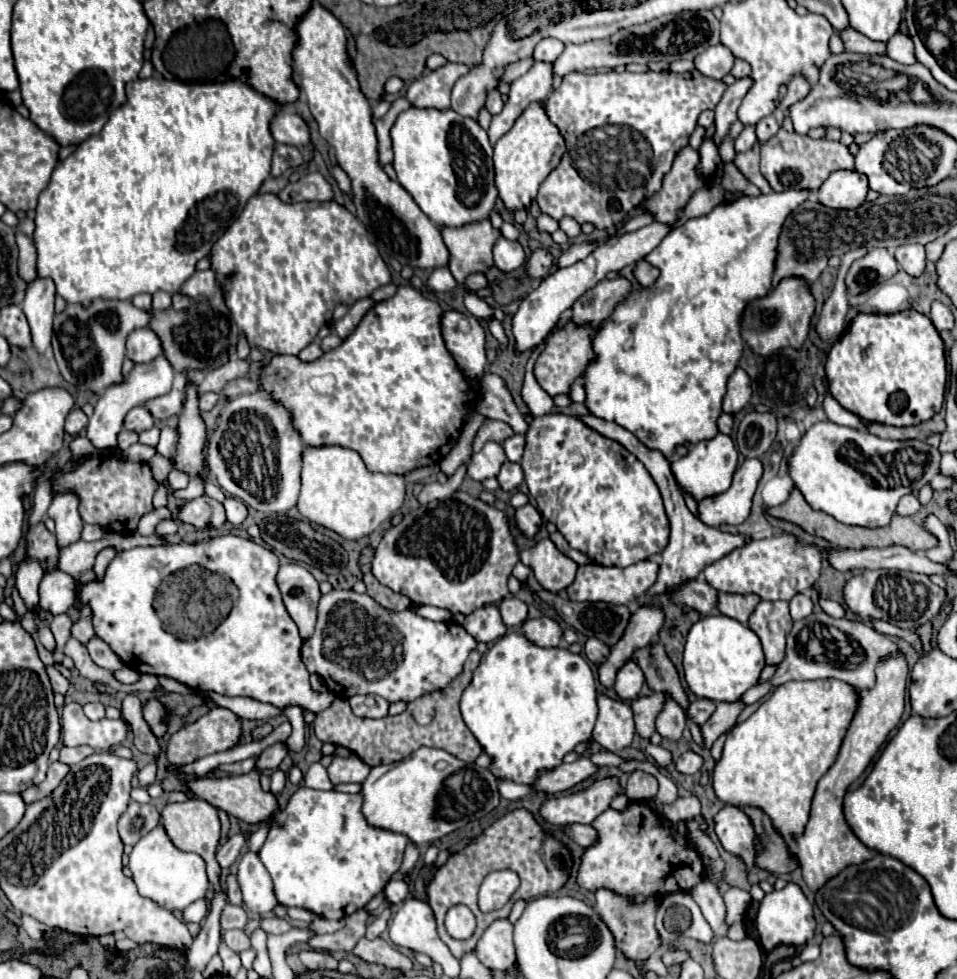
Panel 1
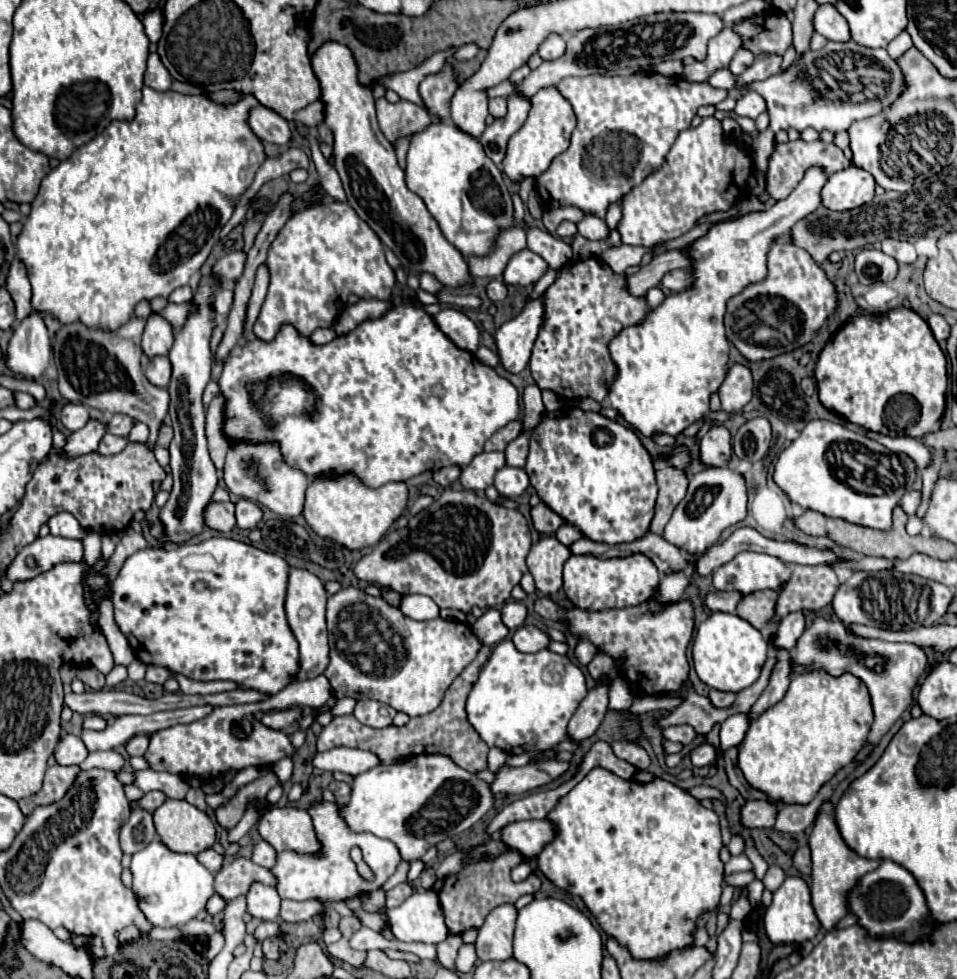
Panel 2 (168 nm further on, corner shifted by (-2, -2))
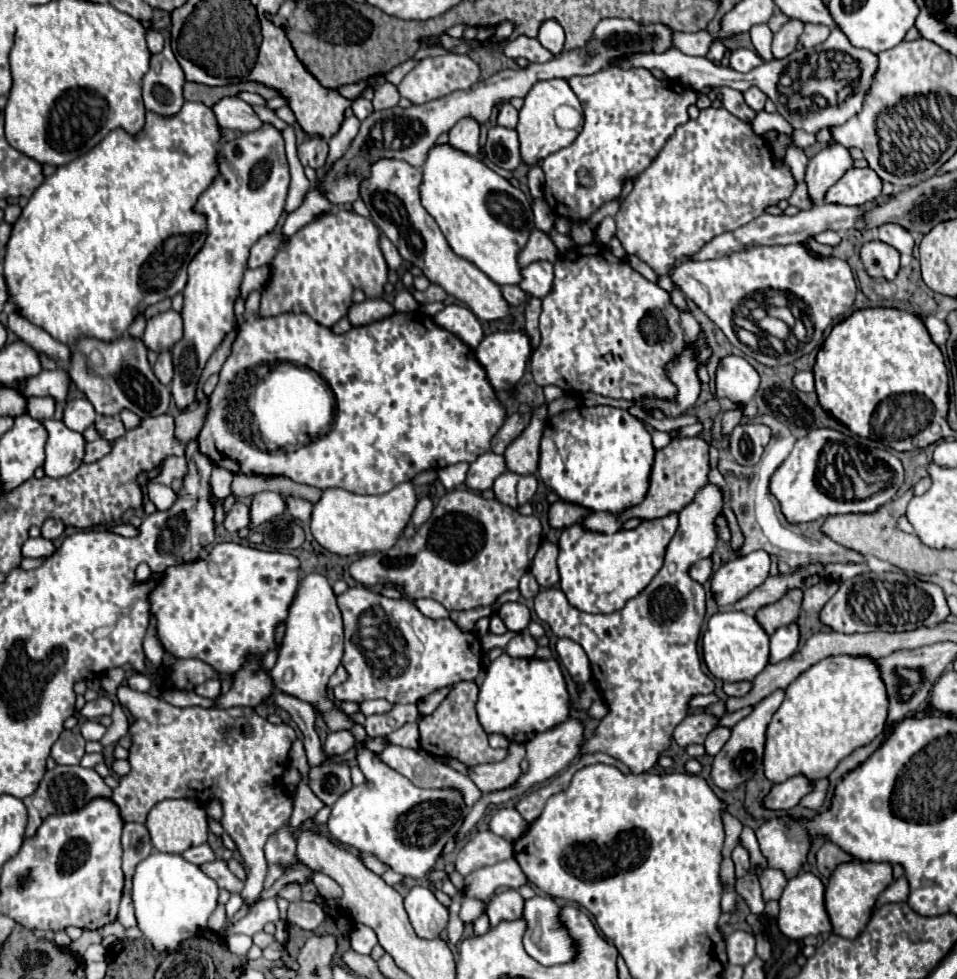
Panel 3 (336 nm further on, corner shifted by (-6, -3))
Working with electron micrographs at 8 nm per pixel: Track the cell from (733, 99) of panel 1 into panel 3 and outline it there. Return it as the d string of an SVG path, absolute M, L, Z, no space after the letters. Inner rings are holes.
M790 19L788 23L784 23L772 41L774 57L782 59L782 57L790 55L796 49L796 43L798 43L802 31L804 31L804 23L800 19Z

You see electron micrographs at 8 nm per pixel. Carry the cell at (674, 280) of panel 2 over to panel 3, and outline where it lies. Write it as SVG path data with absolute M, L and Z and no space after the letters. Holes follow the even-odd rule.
M802 243L750 247L746 251L736 251L730 257L708 259L708 261L688 259L682 261L670 277L682 289L682 293L688 299L692 299L724 331L724 335L730 339L734 347L738 347L742 353L770 367L774 366L774 363L779 363L777 356L754 351L748 345L740 343L740 339L736 337L732 317L740 299L748 297L754 291L766 291L766 289L782 289L800 297L810 309L808 317L816 329L816 337L820 339L824 329L832 323L832 319L846 313L856 297L856 283L850 265L838 257L818 257L810 253L808 247Z

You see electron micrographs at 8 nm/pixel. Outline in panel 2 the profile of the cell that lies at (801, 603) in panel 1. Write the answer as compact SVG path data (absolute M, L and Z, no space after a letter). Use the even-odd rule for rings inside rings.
M792 612L786 618L782 618L778 632L776 632L776 640L774 644L778 648L794 648L798 636L804 632L804 614L802 612Z

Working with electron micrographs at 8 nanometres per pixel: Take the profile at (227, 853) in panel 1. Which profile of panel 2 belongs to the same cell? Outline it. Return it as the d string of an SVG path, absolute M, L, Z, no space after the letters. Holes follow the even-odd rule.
M212 848L204 850L202 854L198 854L198 860L200 860L212 874L216 874L216 872L222 868L222 864L224 864L224 856L218 854L218 852L214 852Z

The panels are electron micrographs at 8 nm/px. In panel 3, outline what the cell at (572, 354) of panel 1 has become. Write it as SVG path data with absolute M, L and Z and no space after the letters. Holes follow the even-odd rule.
M590 243L574 247L558 257L554 263L554 289L542 299L540 333L540 347L530 361L530 371L540 387L556 385L566 395L594 391L610 399L640 399L642 395L674 399L674 383L666 379L662 367L686 347L684 329L680 327L680 311L670 301L668 291L650 283L624 259L612 255L606 245Z

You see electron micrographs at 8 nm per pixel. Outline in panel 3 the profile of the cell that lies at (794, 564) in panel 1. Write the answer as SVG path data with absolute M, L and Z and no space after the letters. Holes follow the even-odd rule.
M754 551L744 557L728 561L712 575L712 595L720 607L738 603L754 587L760 587L770 571L770 557L766 551Z

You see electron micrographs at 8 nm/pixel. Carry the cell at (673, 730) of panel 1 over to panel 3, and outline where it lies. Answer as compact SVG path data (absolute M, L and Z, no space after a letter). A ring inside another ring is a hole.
M696 711L690 713L674 731L674 741L680 747L688 747L692 743L704 743L706 735L718 725L718 717L706 713L706 711Z

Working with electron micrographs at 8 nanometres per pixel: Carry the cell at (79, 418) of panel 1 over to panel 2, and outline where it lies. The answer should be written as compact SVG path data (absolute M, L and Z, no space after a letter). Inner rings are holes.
M66 404L66 406L62 406L60 420L70 432L74 432L74 430L80 430L82 426L86 426L90 416L88 416L86 406L82 406L82 404Z

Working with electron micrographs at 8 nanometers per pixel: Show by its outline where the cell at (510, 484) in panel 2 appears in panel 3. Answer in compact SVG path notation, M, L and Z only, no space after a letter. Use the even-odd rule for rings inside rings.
M534 475L520 477L520 481L516 483L516 507L528 503L528 501L534 497L536 487L538 487L538 481L536 481Z

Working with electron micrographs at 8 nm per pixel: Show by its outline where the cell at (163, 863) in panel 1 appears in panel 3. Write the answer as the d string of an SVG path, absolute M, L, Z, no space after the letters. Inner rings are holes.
M154 851L136 867L132 901L142 937L156 953L164 955L206 927L218 905L218 885L204 875L198 865L188 863L180 855Z

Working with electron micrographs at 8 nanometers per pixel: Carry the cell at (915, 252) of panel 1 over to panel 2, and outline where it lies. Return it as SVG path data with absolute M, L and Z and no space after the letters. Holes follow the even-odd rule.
M882 240L882 252L898 260L900 264L912 264L916 262L916 250L910 242L900 240Z

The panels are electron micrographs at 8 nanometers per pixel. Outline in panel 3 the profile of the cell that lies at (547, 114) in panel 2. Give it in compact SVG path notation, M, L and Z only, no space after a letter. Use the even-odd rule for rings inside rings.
M548 79L548 81L538 81L534 83L534 87L528 91L528 95L524 97L524 105L520 109L520 123L516 127L518 137L520 137L520 153L522 153L522 161L526 165L536 165L538 161L546 159L550 153L568 147L576 137L578 131L576 129L560 129L554 121L554 111L560 105L572 105L576 109L580 109L580 101L574 95L574 91L570 89L566 79Z

